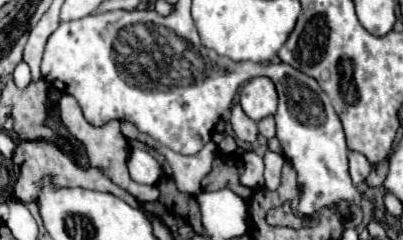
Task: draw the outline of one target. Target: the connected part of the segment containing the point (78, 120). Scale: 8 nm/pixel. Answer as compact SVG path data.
M64 93L60 97L60 119L62 123L66 125L66 129L86 147L86 155L88 155L88 161L94 169L100 169L110 181L114 181L118 187L126 189L132 197L136 197L140 203L152 203L152 201L158 201L158 187L156 185L140 185L136 181L130 179L128 175L128 169L126 169L126 155L130 153L130 147L128 147L128 141L124 139L124 135L120 133L120 121L108 121L100 127L94 127L90 125L86 119L84 119L84 113L78 105L78 101Z

